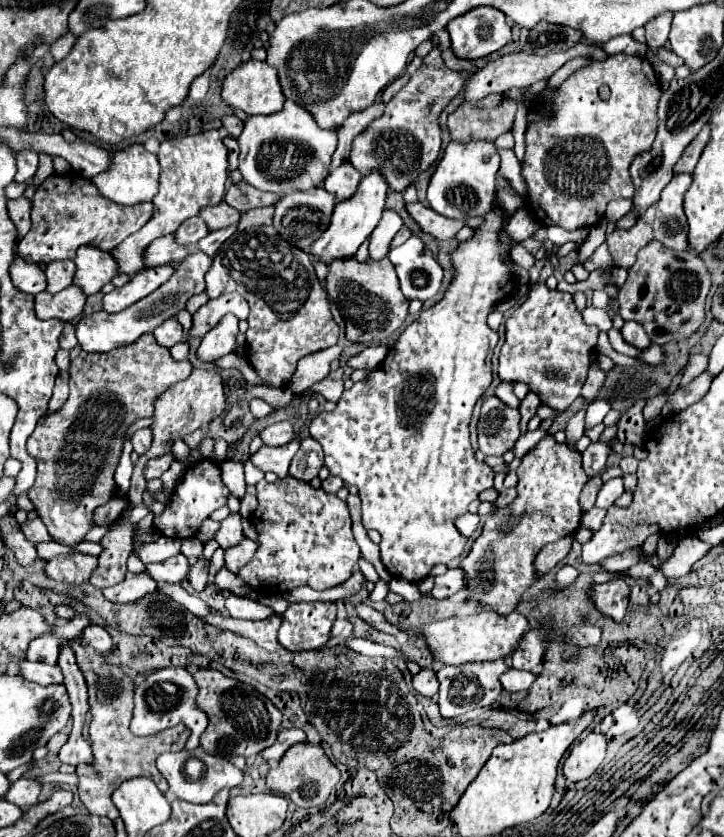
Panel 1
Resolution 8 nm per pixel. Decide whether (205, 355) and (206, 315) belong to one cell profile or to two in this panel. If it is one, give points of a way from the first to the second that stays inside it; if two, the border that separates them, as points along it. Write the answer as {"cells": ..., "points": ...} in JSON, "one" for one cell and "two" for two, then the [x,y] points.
{"cells":"two","points":[[202,337],[205,336],[205,334],[207,334],[209,330],[215,328],[215,326],[217,326],[217,324],[227,314],[233,313],[240,320]]}

